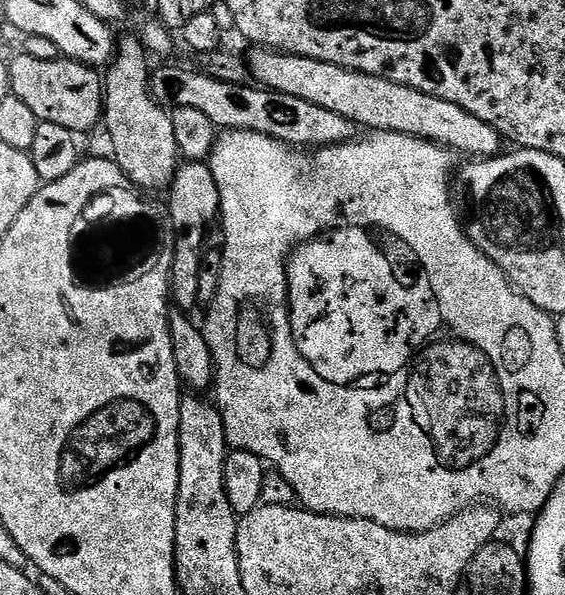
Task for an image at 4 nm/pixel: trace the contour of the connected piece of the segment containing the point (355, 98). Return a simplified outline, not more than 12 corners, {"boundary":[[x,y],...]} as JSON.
{"boundary":[[252,49],[259,86],[357,128],[501,154],[486,121],[442,97],[326,61]]}

